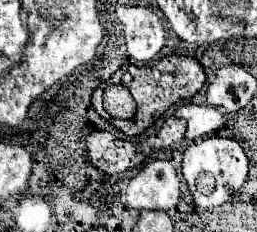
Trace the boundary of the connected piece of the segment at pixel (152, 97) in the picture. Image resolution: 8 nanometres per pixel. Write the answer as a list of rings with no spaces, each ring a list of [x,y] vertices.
[[[170,55],[164,57],[160,61],[156,61],[152,67],[126,67],[126,87],[130,89],[134,101],[138,103],[138,111],[134,115],[134,119],[130,121],[116,121],[103,108],[103,93],[106,87],[99,86],[92,94],[92,107],[109,123],[118,127],[122,133],[126,135],[138,135],[144,129],[148,129],[150,125],[156,123],[156,119],[162,117],[164,111],[168,111],[172,105],[176,105],[182,99],[190,99],[194,97],[202,85],[206,83],[206,73],[202,69],[202,65],[194,59],[194,57],[180,57],[180,55]]]

